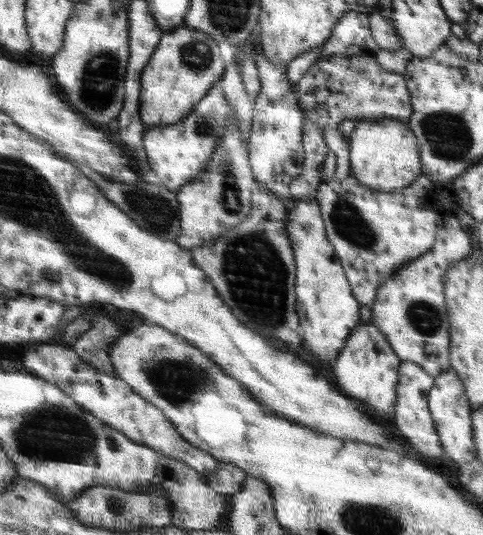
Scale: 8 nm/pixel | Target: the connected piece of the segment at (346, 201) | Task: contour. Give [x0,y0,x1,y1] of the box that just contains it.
[316,174,436,309]

